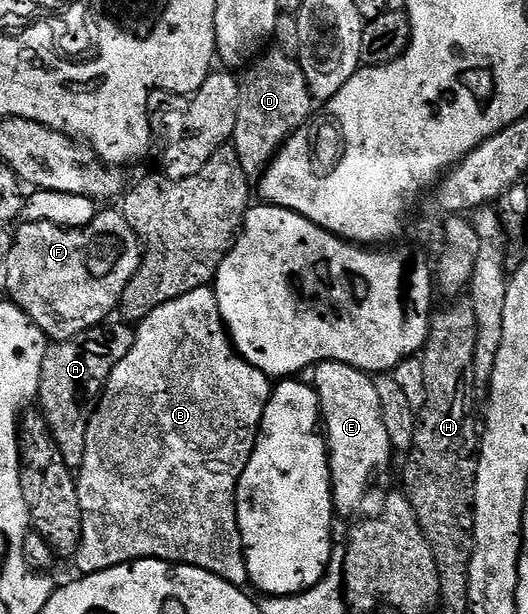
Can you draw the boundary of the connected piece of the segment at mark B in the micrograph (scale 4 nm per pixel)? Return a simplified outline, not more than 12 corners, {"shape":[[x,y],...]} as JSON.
{"shape":[[214,287],[138,321],[77,469],[82,575],[246,585],[272,387]]}

